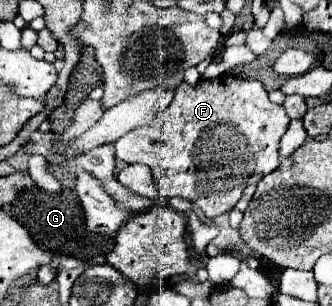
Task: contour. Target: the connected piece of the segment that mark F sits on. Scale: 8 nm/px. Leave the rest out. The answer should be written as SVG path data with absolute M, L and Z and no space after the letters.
M233 76L201 78L195 86L181 82L165 112L159 112L149 124L121 136L115 142L115 156L127 164L147 164L155 176L157 190L171 192L169 198L199 198L195 200L195 206L199 206L207 218L217 218L237 204L249 182L259 182L279 166L279 142L287 132L289 122L291 118L285 108L267 98L259 80Z

